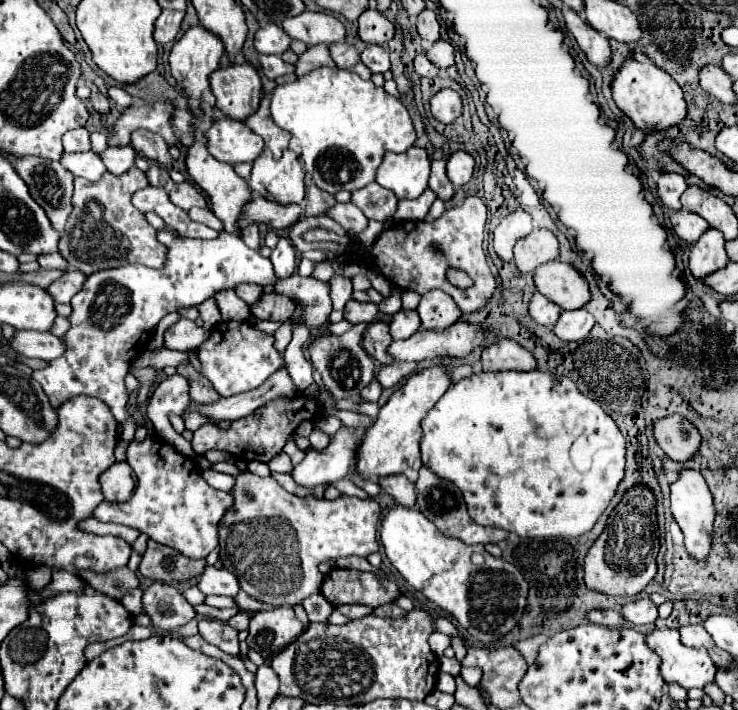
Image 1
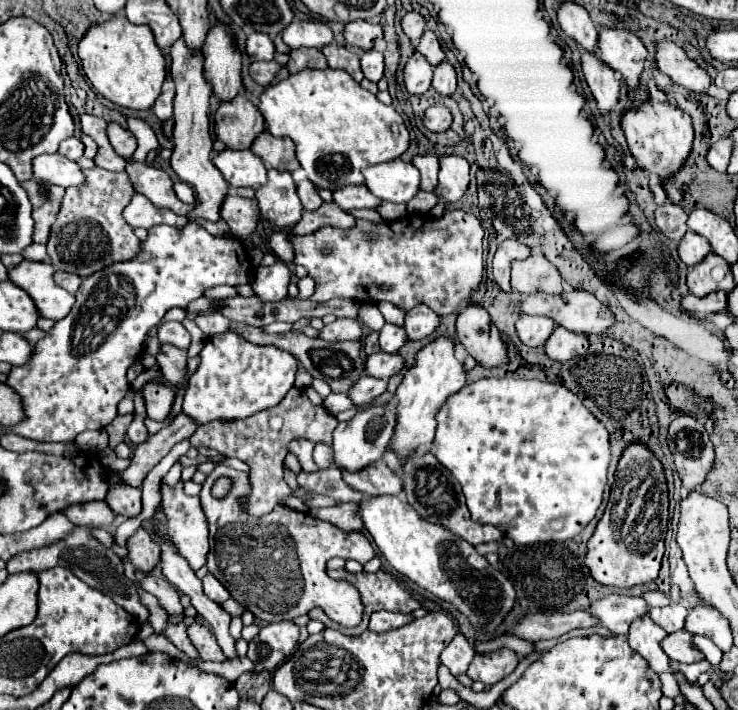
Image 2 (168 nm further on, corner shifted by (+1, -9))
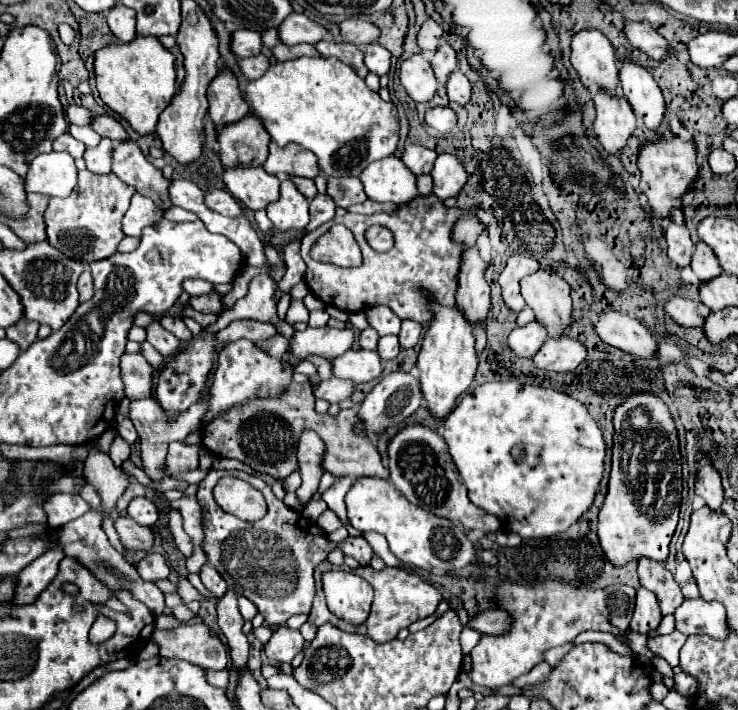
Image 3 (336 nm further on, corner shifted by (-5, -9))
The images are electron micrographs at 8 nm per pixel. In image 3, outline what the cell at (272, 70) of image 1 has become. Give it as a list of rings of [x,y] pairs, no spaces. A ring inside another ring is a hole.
[[[259,53],[259,55],[251,55],[251,57],[245,57],[245,59],[239,59],[237,65],[239,65],[239,69],[243,71],[243,75],[247,79],[259,79],[269,67],[269,59]]]

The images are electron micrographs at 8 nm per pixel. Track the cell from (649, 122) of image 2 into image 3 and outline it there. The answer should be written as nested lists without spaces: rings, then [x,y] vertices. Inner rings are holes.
[[[677,137],[659,139],[657,143],[647,143],[639,151],[639,171],[641,171],[641,193],[647,197],[647,205],[653,209],[653,219],[669,219],[675,207],[681,207],[681,197],[691,189],[697,177],[697,149],[693,141],[681,141]]]

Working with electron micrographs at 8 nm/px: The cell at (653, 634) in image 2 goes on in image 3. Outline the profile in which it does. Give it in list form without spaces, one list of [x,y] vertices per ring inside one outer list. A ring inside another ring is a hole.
[[[639,587],[637,597],[635,597],[631,629],[647,635],[647,631],[655,629],[659,623],[661,623],[661,611],[659,611],[655,595],[651,591],[647,591],[645,587]]]

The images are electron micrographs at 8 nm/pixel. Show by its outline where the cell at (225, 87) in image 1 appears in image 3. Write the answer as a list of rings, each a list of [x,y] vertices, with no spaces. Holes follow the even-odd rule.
[[[245,115],[241,123],[233,123],[223,127],[217,133],[217,141],[221,145],[219,157],[225,169],[229,167],[247,167],[247,165],[263,165],[269,155],[271,137],[259,123],[255,115]]]

